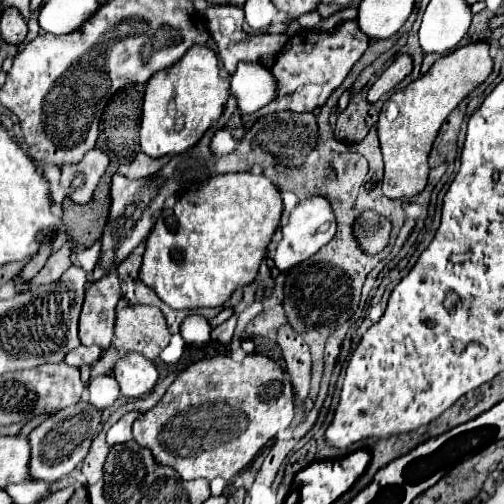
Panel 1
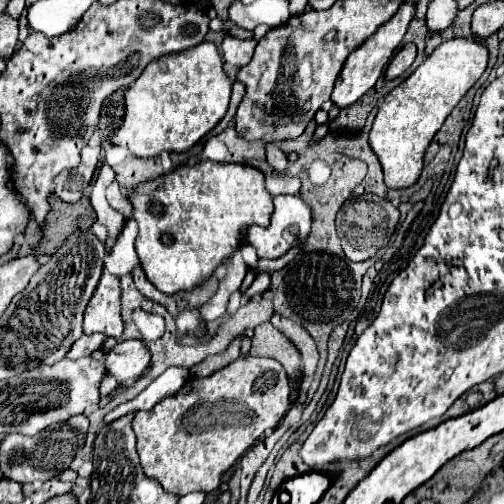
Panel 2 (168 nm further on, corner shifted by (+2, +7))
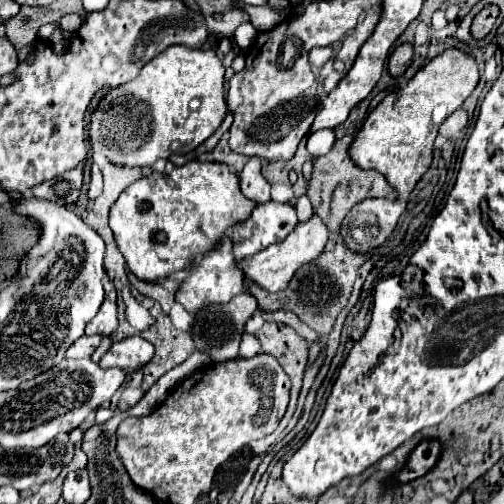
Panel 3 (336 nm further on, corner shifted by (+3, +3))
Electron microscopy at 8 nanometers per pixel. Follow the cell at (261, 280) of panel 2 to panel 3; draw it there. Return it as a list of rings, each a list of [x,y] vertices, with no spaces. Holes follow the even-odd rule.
[[[241,292],[227,304],[209,304],[195,314],[195,322],[191,328],[191,336],[195,340],[195,348],[199,352],[207,352],[211,362],[227,362],[239,356],[239,344],[245,334],[245,324],[251,314],[257,310],[257,302],[247,292]]]

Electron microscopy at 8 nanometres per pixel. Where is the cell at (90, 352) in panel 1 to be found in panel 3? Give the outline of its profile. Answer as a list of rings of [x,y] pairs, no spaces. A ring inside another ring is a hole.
[[[81,336],[67,350],[67,358],[89,358],[93,350],[99,346],[99,342],[101,342],[101,336]]]

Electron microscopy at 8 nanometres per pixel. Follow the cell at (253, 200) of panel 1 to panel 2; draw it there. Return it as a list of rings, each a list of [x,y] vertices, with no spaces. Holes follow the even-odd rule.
[[[198,162],[194,166],[178,166],[174,172],[164,174],[156,180],[150,180],[138,188],[132,196],[134,214],[138,222],[136,252],[140,266],[146,278],[164,294],[178,294],[194,290],[204,284],[214,270],[236,252],[244,242],[244,230],[258,224],[268,226],[272,216],[272,194],[266,190],[266,176],[254,166],[248,164],[216,164],[216,162]]]

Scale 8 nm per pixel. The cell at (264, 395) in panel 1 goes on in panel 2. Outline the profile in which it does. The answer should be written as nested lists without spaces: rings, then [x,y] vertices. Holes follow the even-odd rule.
[[[242,356],[206,378],[186,380],[176,394],[162,398],[146,412],[134,414],[132,428],[144,474],[158,480],[166,492],[180,496],[196,490],[212,492],[222,474],[256,440],[276,428],[290,406],[288,396],[288,376],[274,358]]]

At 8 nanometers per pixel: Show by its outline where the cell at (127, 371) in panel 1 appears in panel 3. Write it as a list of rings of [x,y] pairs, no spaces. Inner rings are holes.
[[[131,336],[121,342],[113,342],[109,350],[101,356],[99,366],[101,368],[123,368],[127,372],[135,372],[143,368],[151,358],[153,358],[153,346],[141,338],[141,336]]]

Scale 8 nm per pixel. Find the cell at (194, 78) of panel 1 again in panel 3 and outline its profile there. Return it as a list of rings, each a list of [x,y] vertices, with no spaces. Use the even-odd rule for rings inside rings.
[[[171,46],[165,48],[155,60],[147,62],[139,76],[119,88],[111,88],[99,102],[97,110],[89,118],[89,142],[91,152],[103,154],[109,158],[115,166],[151,166],[155,160],[163,158],[167,160],[171,154],[185,154],[195,150],[199,144],[203,144],[223,122],[227,114],[227,102],[225,102],[225,78],[223,78],[223,64],[215,50],[211,48],[187,48],[187,46]],[[131,102],[145,102],[149,106],[149,114],[139,114],[135,110],[129,110]]]

